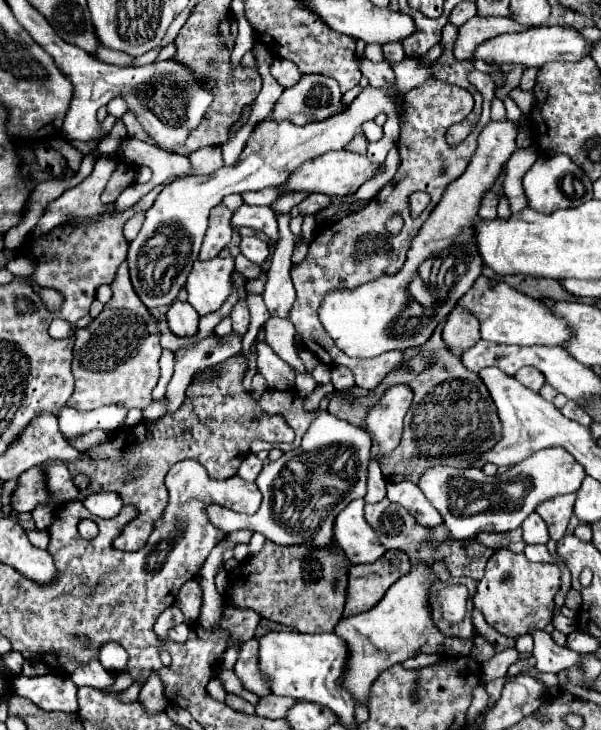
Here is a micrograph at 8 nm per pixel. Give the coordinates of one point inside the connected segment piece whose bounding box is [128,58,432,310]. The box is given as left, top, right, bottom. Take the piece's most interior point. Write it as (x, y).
(160, 259)

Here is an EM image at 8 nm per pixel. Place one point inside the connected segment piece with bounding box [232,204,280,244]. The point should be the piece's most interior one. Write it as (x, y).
(262, 218)

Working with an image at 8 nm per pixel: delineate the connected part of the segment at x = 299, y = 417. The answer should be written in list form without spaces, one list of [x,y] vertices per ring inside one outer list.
[[[266,390],[258,398],[258,406],[266,414],[280,414],[288,426],[296,432],[296,438],[292,444],[280,444],[280,450],[288,452],[300,446],[300,440],[304,432],[308,430],[310,422],[318,416],[318,412],[304,412],[302,408],[302,398],[294,392],[278,392],[278,390]]]

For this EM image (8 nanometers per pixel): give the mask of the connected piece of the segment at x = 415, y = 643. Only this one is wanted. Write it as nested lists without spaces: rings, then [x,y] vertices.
[[[428,564],[412,566],[412,572],[402,576],[392,588],[388,596],[384,596],[370,612],[346,616],[336,624],[336,634],[346,640],[350,648],[348,672],[344,674],[344,686],[352,692],[354,700],[360,704],[368,704],[368,692],[372,682],[380,672],[390,666],[414,658],[416,654],[436,654],[446,652],[448,656],[468,656],[472,650],[472,640],[448,638],[436,628],[428,612],[428,588],[436,582],[436,574]]]

